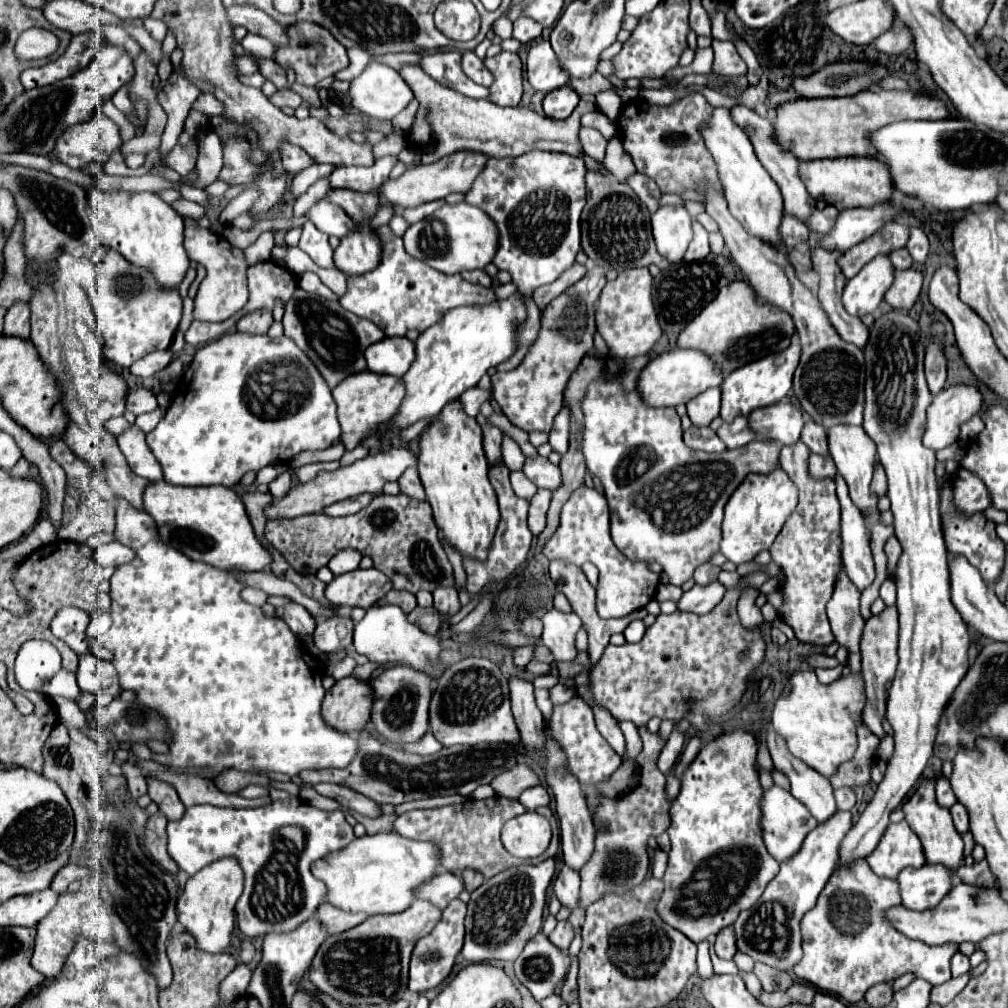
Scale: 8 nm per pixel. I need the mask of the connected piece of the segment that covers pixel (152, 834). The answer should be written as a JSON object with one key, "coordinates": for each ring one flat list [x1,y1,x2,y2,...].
{"coordinates":[[161,812,149,816,147,828,145,828,145,846,153,860,157,860,167,872,177,876,179,866,167,852,167,830,165,828,167,828,167,818]]}

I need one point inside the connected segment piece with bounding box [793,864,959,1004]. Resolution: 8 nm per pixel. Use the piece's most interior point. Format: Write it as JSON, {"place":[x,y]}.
{"place":[847,946]}

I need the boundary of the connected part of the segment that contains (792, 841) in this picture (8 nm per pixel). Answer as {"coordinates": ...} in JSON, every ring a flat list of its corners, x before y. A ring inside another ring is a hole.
{"coordinates":[[779,786,765,790,765,796,761,800,761,808,763,808,761,826,763,826,763,840,765,840,767,850,771,852,771,856,777,862,791,860,799,852,805,836,817,826,817,820,807,812,807,808,799,800,795,800,787,790,783,790]]}

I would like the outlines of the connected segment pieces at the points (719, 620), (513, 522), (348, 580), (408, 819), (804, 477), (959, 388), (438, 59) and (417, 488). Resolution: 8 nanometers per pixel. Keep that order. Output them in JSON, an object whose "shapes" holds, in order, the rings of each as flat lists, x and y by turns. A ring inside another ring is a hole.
{"shapes":[[[755,572,745,578,741,578,739,588,727,590,723,600,707,614,697,616,691,612,675,612,675,614,659,614,655,624,647,628,645,636,637,644,625,642,623,646,609,644,603,650,603,656,589,672,589,690,593,694,595,704,607,708,619,722,629,720,635,726,645,726,653,716,659,718,671,718,679,722,681,718,687,718,691,726,701,732,707,728,707,720,713,716,721,716,729,712,743,696,749,678,753,676,755,668,763,662,765,654,765,642,759,634,759,630,745,630,737,616,737,600,741,596,743,586,759,588,769,576,765,572]],[[501,462,501,464,493,464,489,468,489,480,497,492,497,498,499,498,499,512,501,512,501,520,497,524,497,530,495,530,495,536,493,536,493,542,489,546,489,552,487,552,487,558,485,560,473,560,473,558,467,558,463,556,463,568,465,568,465,574,467,574,467,592,469,594,479,594,485,586,489,584,499,584,503,582,507,576,511,576,529,556,529,550,531,550,531,542,533,542,533,534,527,526,527,510,529,510,529,500,525,498,519,498,513,488,511,488,511,482,509,482,509,474,511,470]],[[377,568,353,570,333,578,325,588,325,598,333,606,369,608,391,590,391,582]],[[493,796,487,800,469,800,465,804,451,804,451,806,441,806,441,808,403,812,395,820,395,832,399,832,405,838,411,838,411,840,429,840,435,846,439,846,439,852,441,852,439,862,445,870,457,872,457,870,465,870,465,868,475,868,487,880,511,866,539,864,541,860,553,858,557,854,559,824,557,824,557,818,553,816,551,808,537,808,537,812,551,822,551,830,553,830,551,846,545,850,545,854,541,854,539,858,515,858,503,848,501,838,499,838,503,824,525,812,527,812,527,808,523,804,519,804,519,800]],[[803,442,781,448,779,466,797,484,799,504,793,510,791,518,785,522,769,552,773,562,783,570,783,582,779,586,779,592,783,594,783,604,779,608,779,618,793,628,799,642,829,646,835,638,825,614,825,604,831,598,835,580,841,572,841,508,835,494,835,480,815,480,809,474,809,454,811,450]],[[955,384,939,392,927,410,925,446,941,450,959,438,959,428,981,412,983,394,977,386]],[[457,50,427,54,421,58,419,64,435,80,439,80,441,84,447,84,449,88,455,88,457,92,469,98,487,98,489,96,489,90,485,86,479,86,471,78,465,76,461,68,461,52]],[[407,468,407,470,401,474,401,478,399,478,399,488,401,488,401,494,407,494,407,496,417,498,417,500,425,500,425,490,423,490,423,486,421,486,417,468]]]}

